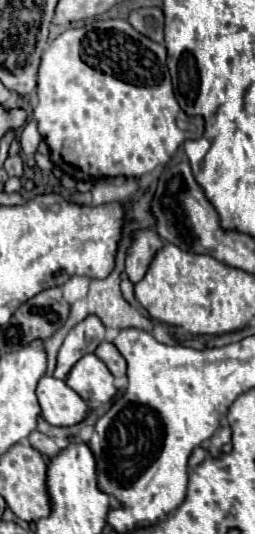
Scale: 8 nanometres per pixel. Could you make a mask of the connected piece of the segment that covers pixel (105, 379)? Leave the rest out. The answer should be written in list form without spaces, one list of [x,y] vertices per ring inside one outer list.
[[[84,355],[70,371],[66,383],[84,399],[110,403],[116,395],[114,375],[96,355]]]

